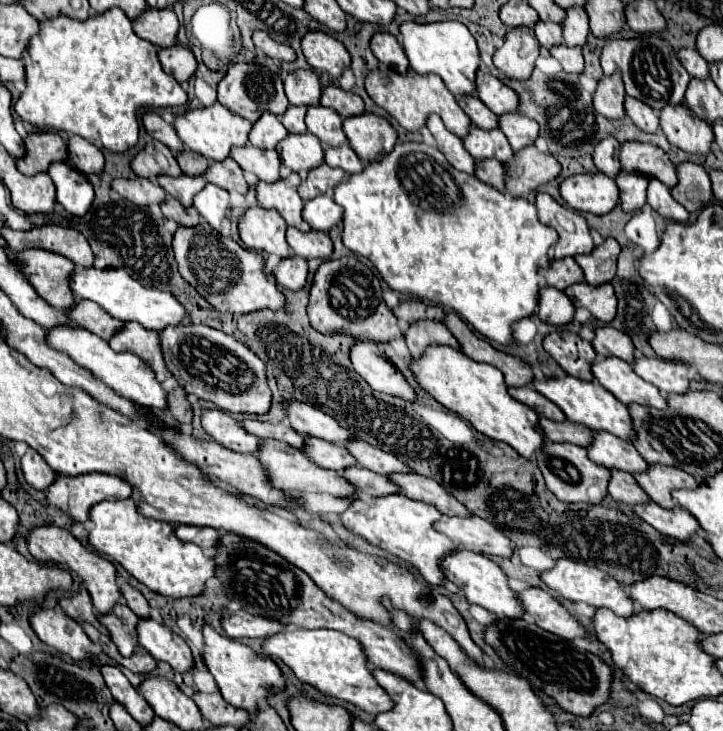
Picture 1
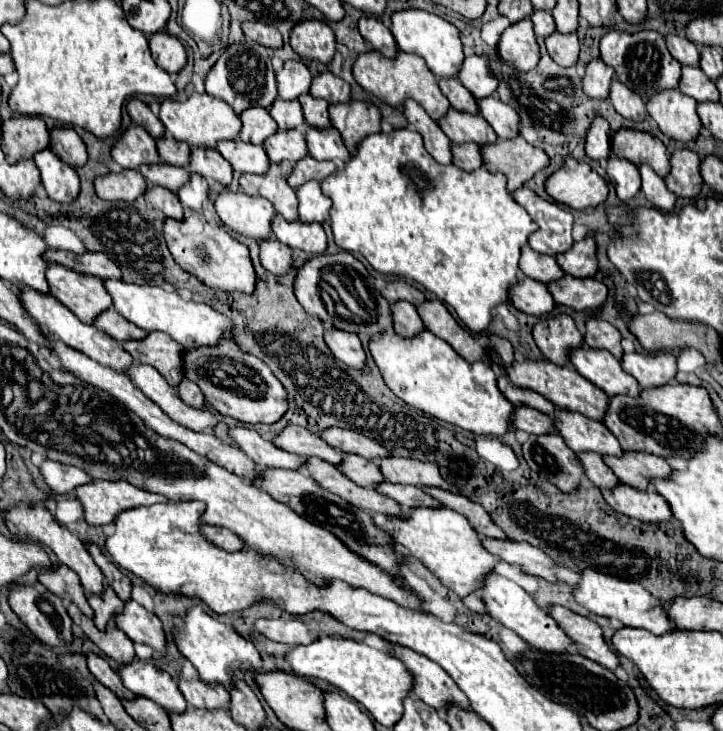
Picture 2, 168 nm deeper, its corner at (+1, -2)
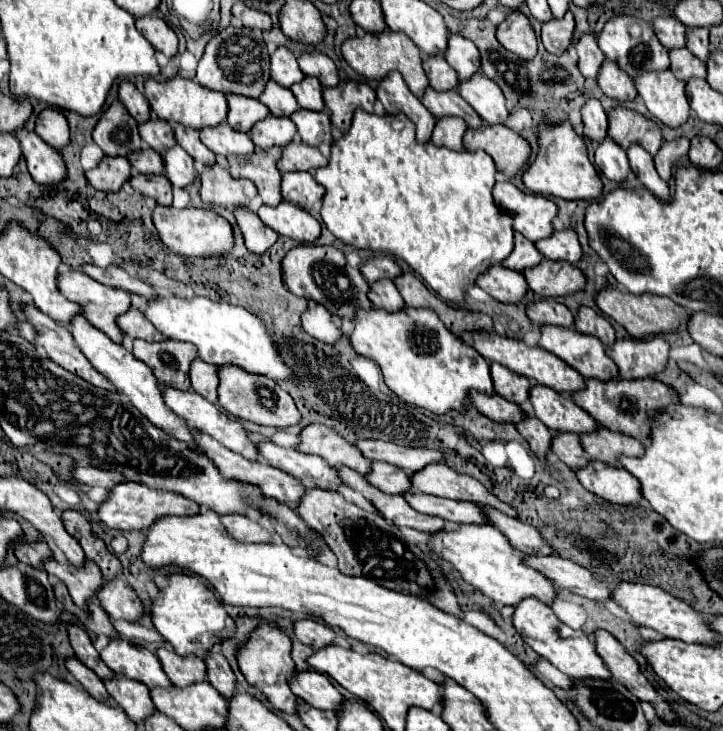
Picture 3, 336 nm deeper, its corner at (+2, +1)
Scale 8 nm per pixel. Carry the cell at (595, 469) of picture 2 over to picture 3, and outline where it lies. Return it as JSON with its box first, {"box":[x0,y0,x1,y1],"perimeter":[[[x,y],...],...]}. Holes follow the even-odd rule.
{"box":[552,432,588,468],"perimeter":[[[554,432],[552,452],[570,468],[582,468],[588,464],[588,458],[580,446],[578,436],[568,436],[568,432]]]}

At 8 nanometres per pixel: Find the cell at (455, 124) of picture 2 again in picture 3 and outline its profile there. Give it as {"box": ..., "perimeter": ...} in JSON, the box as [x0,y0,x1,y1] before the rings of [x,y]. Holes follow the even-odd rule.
{"box":[422,88,480,128],"perimeter":[[[426,88],[424,96],[422,96],[422,104],[436,116],[460,116],[470,128],[480,128],[480,116],[476,116],[476,112],[472,112],[472,106],[468,106],[468,102],[458,96],[456,90],[444,90],[444,92],[436,92],[434,88]]]}

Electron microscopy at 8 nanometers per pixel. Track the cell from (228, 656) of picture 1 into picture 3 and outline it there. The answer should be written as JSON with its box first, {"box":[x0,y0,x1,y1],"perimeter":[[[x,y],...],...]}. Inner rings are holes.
{"box":[150,572,234,658],"perimeter":[[[184,572],[168,574],[166,586],[158,590],[158,596],[152,600],[152,606],[150,606],[154,628],[182,656],[196,654],[204,658],[206,652],[212,648],[212,638],[222,640],[234,634],[234,620],[226,614],[224,606],[216,600],[212,590],[204,582],[206,582],[204,578],[184,574]]]}

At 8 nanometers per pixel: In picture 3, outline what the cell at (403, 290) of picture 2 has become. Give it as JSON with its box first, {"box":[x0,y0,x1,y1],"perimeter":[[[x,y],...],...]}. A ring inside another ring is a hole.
{"box":[360,256,400,282],"perimeter":[[[370,256],[362,266],[360,266],[362,276],[368,282],[376,282],[382,278],[390,278],[394,280],[396,276],[400,276],[400,266],[392,260],[392,256]]]}

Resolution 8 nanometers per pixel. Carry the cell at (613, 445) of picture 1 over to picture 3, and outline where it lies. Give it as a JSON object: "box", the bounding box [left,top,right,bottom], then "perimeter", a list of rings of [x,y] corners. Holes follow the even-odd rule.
{"box":[530,384,596,434],"perimeter":[[[534,384],[530,388],[530,402],[534,408],[534,416],[554,432],[584,434],[596,430],[596,420],[580,406],[576,406],[564,392]]]}

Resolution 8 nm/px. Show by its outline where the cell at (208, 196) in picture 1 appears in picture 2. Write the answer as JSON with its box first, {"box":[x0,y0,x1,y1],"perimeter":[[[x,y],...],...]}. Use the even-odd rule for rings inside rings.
{"box":[177,175,209,213],"perimeter":[[[191,175],[191,181],[177,193],[183,207],[203,213],[203,205],[209,199],[209,183],[201,175]]]}

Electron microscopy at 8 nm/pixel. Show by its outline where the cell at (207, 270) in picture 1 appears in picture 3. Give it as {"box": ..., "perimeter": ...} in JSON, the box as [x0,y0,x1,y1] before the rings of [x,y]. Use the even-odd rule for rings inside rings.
{"box":[152,206,234,256],"perimeter":[[[156,206],[152,212],[154,226],[160,234],[160,240],[180,256],[220,256],[230,252],[234,238],[230,224],[216,212],[206,208],[172,208],[172,206]]]}

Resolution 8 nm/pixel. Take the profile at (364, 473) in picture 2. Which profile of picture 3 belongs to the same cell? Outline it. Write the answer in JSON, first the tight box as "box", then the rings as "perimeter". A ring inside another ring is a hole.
{"box":[366,462,412,494],"perimeter":[[[374,462],[372,472],[366,478],[370,480],[372,486],[380,488],[386,494],[402,494],[412,490],[410,474],[386,462]]]}

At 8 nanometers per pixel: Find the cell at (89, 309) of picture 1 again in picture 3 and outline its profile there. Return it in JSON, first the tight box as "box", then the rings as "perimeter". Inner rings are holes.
{"box":[118,308,168,342],"perimeter":[[[132,308],[126,314],[118,316],[118,326],[128,338],[142,338],[148,342],[168,340],[168,336],[164,336],[162,332],[156,332],[156,328],[152,328],[152,324],[148,324],[148,320],[144,320],[144,316],[140,316],[140,312]]]}

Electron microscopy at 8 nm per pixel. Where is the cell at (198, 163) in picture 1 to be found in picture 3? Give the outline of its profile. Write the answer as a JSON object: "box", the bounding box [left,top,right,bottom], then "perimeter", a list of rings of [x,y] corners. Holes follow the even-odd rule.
{"box":[138,118,176,152],"perimeter":[[[152,118],[144,124],[138,124],[138,130],[140,130],[140,136],[146,142],[146,146],[150,146],[156,152],[164,152],[164,148],[170,148],[176,144],[174,130],[166,120]]]}

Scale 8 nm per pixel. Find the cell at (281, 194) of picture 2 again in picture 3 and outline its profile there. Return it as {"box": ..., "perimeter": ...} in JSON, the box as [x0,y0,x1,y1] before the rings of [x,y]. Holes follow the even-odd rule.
{"box":[228,148,282,206],"perimeter":[[[256,148],[252,156],[228,156],[230,174],[234,178],[252,180],[262,202],[268,206],[276,206],[282,202],[280,172],[276,168],[280,154],[282,154],[280,148],[268,148],[268,150]]]}

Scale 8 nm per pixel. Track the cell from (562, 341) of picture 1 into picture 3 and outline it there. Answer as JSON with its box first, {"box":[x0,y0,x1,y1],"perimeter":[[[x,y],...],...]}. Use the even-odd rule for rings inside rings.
{"box":[528,298,574,328],"perimeter":[[[552,298],[528,302],[528,318],[538,324],[554,324],[564,328],[574,324],[574,316],[570,314],[570,310]]]}

